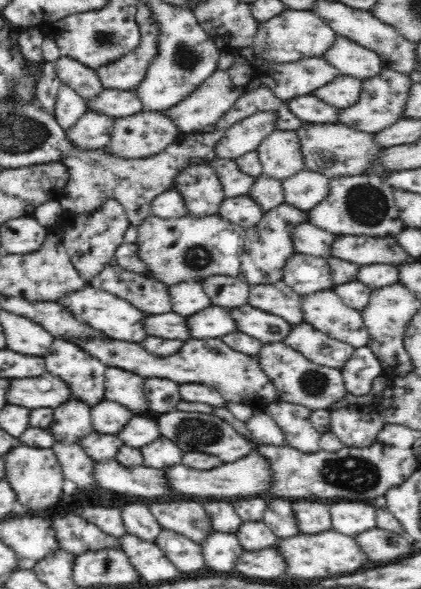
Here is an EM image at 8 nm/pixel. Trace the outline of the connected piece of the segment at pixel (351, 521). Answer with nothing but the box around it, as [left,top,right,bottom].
[329,502,377,536]

